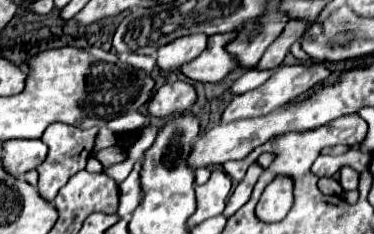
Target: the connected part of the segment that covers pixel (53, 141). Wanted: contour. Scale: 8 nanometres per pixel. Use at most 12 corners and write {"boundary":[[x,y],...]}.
{"boundary":[[47,126],[37,190],[53,202],[85,168],[97,130]]}

